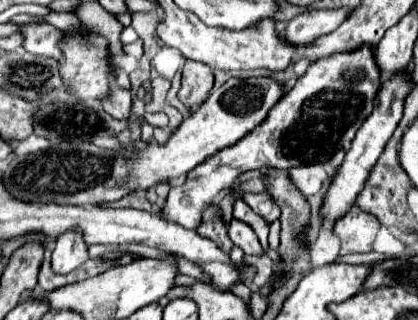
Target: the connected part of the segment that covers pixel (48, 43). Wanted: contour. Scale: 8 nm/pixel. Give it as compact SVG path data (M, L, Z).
M25 25L21 29L21 35L25 37L25 51L59 61L61 47L57 47L57 43L61 41L61 29L53 25Z

